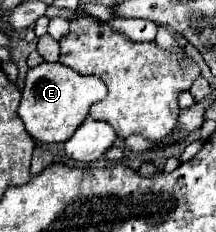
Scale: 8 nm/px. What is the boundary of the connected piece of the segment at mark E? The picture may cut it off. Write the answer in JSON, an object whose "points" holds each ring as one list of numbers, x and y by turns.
{"points":[[42,62,36,68,30,68,26,74,22,100,18,116,24,120,26,132,38,142,66,142,82,120,88,116,88,110,94,102,106,96,106,84,96,76,84,76,60,62]]}

